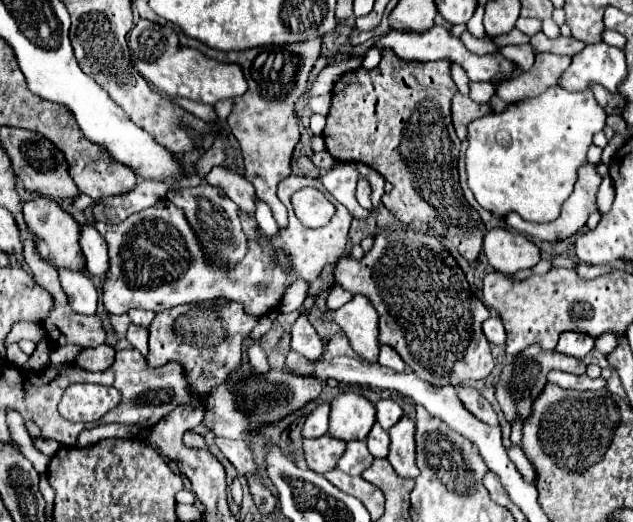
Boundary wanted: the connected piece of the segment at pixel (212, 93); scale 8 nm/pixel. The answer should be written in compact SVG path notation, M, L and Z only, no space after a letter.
M140 19L128 35L132 61L136 71L150 81L158 91L168 97L186 97L206 105L214 105L220 99L240 97L246 93L246 79L236 63L220 63L202 55L198 49L178 45L178 37L170 25L160 25L148 19Z

